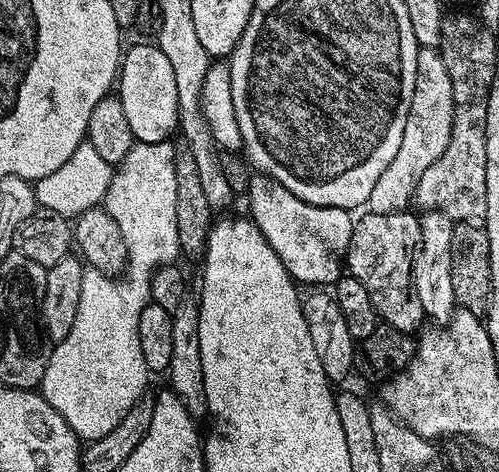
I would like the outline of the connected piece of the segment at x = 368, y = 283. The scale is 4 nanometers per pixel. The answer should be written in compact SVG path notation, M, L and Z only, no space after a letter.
M405 211L402 213L369 213L365 212L364 217L357 216L355 218L355 225L353 227L353 237L350 239L350 245L346 258L346 269L351 276L358 279L358 283L362 283L362 287L366 287L366 291L370 291L370 299L374 303L376 312L380 314L381 322L385 325L392 325L398 331L403 333L415 334L416 328L420 324L425 324L426 318L424 315L424 308L422 307L422 299L418 299L418 291L414 287L414 267L416 265L416 258L420 255L420 244L422 243L422 231L420 230L420 217L417 214L412 214L412 211Z

